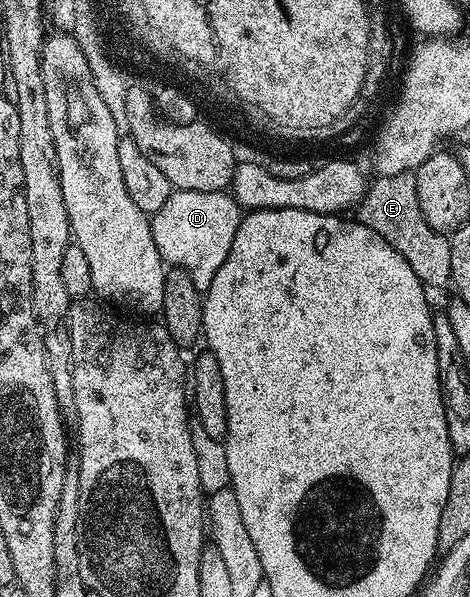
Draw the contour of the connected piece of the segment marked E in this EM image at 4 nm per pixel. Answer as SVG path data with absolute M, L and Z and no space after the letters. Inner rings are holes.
M414 172L376 176L374 180L368 184L367 194L357 206L357 220L388 241L403 256L405 263L413 267L417 279L428 290L448 288L451 285L451 242L448 234L433 231L433 227L425 223L425 215L421 215L421 203L417 199Z

